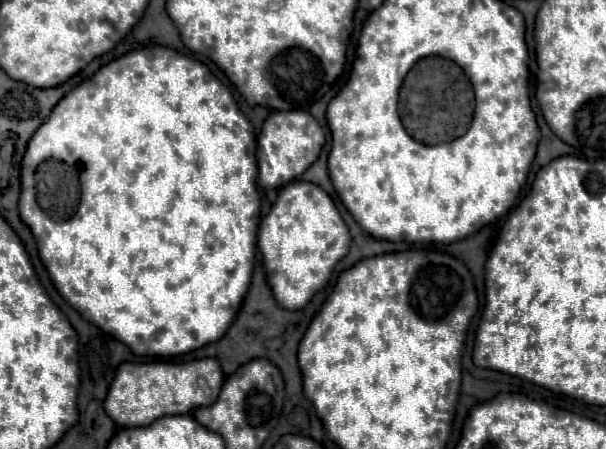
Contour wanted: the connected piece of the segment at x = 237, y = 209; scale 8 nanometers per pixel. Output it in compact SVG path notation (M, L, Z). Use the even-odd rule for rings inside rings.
M153 45L151 49L129 51L127 55L103 65L93 77L89 77L87 81L77 85L69 95L65 95L55 105L47 121L29 139L27 151L21 161L23 169L19 213L37 239L39 257L45 263L47 273L55 283L57 291L87 321L95 323L101 331L113 335L117 341L131 347L131 351L137 355L183 355L221 339L249 289L257 243L257 227L261 221L260 195L256 186L256 150L257 143L251 123L239 111L229 89L215 75L211 75L211 71L203 63L161 45ZM95 171L103 171L103 179L91 179Z

